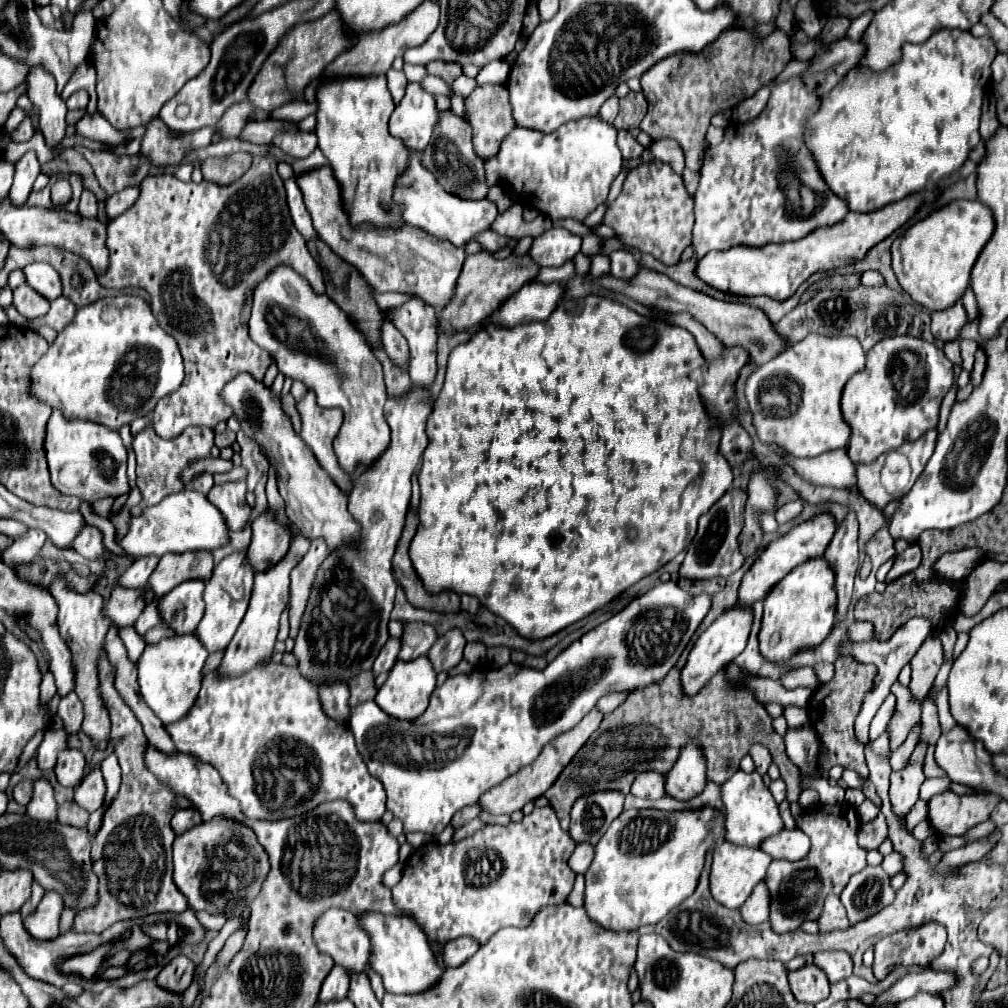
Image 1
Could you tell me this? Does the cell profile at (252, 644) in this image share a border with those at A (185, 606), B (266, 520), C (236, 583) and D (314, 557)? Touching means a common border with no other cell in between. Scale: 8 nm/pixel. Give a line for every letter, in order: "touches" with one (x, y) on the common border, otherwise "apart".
A: apart
B: touches (276, 564)
C: touches (244, 614)
D: touches (292, 569)

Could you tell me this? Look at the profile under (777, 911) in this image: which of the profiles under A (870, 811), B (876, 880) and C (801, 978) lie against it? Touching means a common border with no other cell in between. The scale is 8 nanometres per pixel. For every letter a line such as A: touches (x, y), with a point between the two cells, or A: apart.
A: touches (859, 816)
B: touches (850, 878)
C: apart

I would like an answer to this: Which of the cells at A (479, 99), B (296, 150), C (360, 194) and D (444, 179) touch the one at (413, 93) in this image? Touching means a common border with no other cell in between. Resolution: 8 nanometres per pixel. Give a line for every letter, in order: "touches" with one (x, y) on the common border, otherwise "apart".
A: apart
B: apart
C: touches (392, 134)
D: touches (432, 132)

